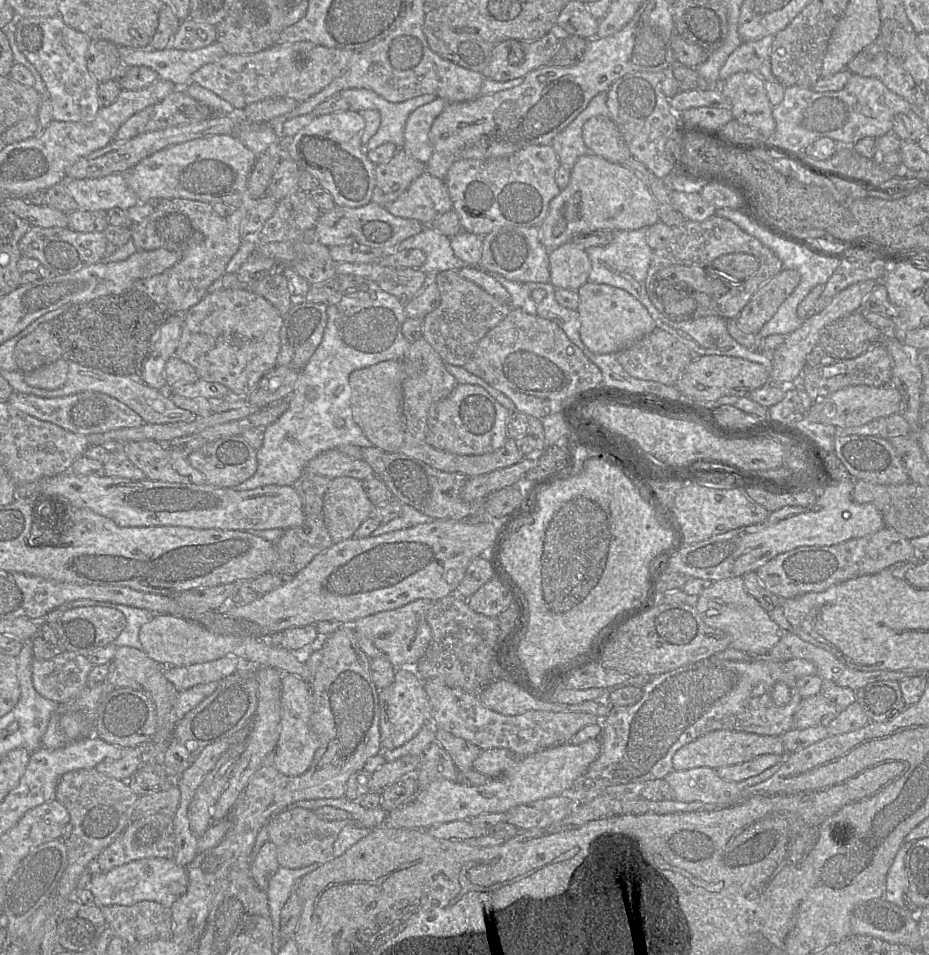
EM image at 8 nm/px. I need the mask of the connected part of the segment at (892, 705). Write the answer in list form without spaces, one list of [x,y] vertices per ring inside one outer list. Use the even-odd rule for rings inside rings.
[[[882,680],[869,683],[856,691],[855,701],[860,704],[869,722],[885,722],[907,706],[898,681]]]

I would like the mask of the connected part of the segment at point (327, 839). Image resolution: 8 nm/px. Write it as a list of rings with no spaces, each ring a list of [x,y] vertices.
[[[291,807],[273,816],[267,823],[267,830],[269,841],[276,846],[279,866],[297,869],[331,861],[335,857],[334,842],[347,824],[343,820],[322,819],[313,810]]]

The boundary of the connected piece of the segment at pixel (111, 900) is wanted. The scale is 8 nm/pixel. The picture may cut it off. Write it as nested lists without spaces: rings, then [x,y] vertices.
[[[147,858],[133,861],[106,872],[94,870],[91,864],[91,878],[88,890],[94,897],[94,904],[99,907],[109,905],[132,906],[140,901],[153,901],[169,908],[187,891],[188,875],[186,869],[174,860]]]

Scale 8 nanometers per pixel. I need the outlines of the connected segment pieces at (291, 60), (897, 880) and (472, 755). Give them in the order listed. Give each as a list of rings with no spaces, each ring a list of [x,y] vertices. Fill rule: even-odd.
[[[312,42],[277,43],[271,48],[254,54],[226,54],[195,71],[191,76],[191,82],[212,91],[236,109],[244,109],[249,104],[270,98],[286,97],[302,102],[343,75],[349,68],[353,55],[352,50],[328,48]]]
[[[906,842],[901,845],[886,877],[884,899],[899,907],[905,907],[905,896],[908,889],[905,857],[912,844],[913,842]]]
[[[435,729],[435,741],[451,755],[459,771],[472,769],[474,761],[482,752],[473,743],[442,729]]]

